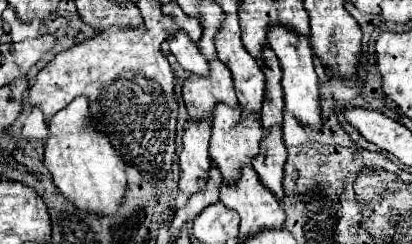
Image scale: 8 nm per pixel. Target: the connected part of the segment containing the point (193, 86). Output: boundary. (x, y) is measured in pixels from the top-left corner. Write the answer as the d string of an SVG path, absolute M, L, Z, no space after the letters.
M211 59L207 77L191 73L183 81L183 101L187 105L189 117L213 117L213 101L237 105L229 67L225 67L219 59Z

